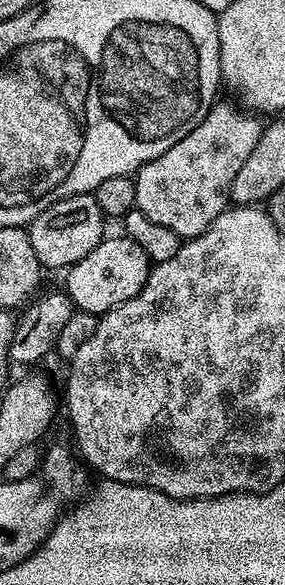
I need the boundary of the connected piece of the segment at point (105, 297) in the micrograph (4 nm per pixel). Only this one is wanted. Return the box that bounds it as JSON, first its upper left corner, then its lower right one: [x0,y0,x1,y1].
[65,237,153,317]

